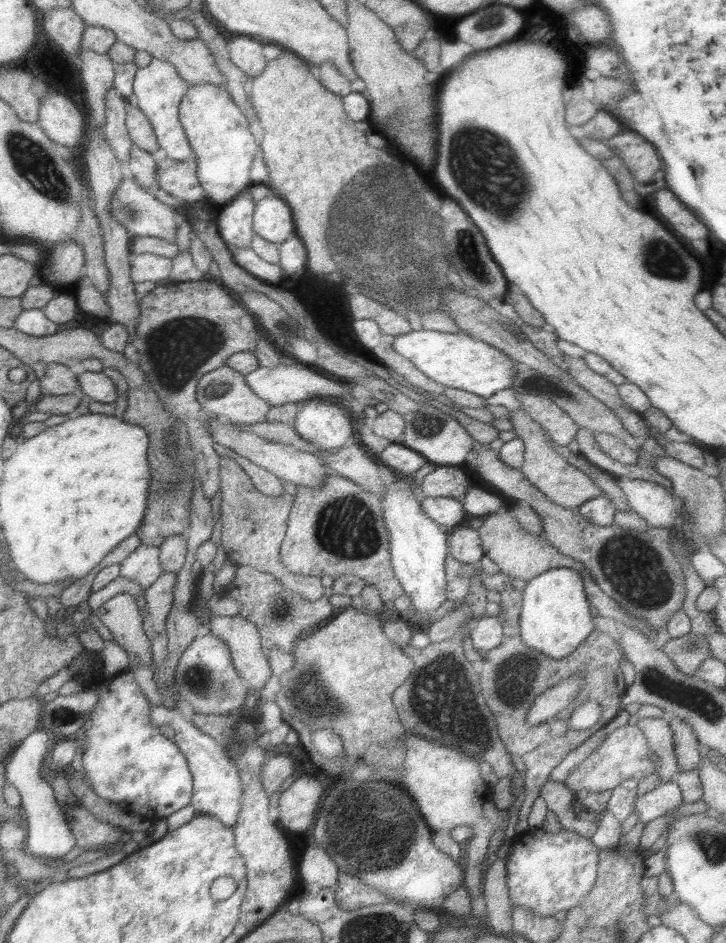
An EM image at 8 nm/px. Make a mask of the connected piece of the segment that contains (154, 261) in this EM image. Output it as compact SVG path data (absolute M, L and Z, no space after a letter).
M131 254L131 282L159 282L171 272L171 258L157 254Z

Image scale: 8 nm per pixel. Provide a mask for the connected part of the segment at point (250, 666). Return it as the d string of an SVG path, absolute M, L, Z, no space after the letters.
M209 616L209 626L209 634L227 644L231 662L247 682L249 690L261 690L271 676L271 666L265 650L261 648L257 626L243 616Z

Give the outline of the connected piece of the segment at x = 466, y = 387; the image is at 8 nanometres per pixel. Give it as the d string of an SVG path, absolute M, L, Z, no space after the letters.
M419 330L419 332L399 334L391 346L395 354L403 356L421 374L425 374L433 382L439 382L445 388L463 390L463 392L469 392L469 394L475 394L487 400L497 390L511 388L513 384L513 376L515 376L513 364L515 362L511 362L497 348L485 342L479 342L467 334L455 336L455 334L441 334L433 330Z

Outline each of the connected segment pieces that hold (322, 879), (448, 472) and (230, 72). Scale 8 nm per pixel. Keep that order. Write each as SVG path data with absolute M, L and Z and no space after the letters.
M307 848L299 862L299 880L337 890L337 866L323 848Z
M437 466L423 478L423 496L425 498L455 498L463 500L471 482L467 476L453 466Z
M183 8L183 10L173 12L173 14L169 14L169 16L163 16L163 14L159 14L159 16L165 18L165 20L189 20L189 22L195 24L195 28L197 28L197 38L203 40L203 42L209 46L209 50L215 54L215 60L217 60L219 70L225 74L225 80L227 80L225 88L227 88L231 100L233 100L239 108L247 110L247 100L249 100L249 96L243 92L243 84L247 82L249 76L243 74L243 70L239 70L237 66L231 64L229 50L225 50L225 44L223 44L223 36L219 36L219 32L215 32L215 28L203 18L203 14L201 14L201 12L193 12L193 14L191 14L189 8Z

